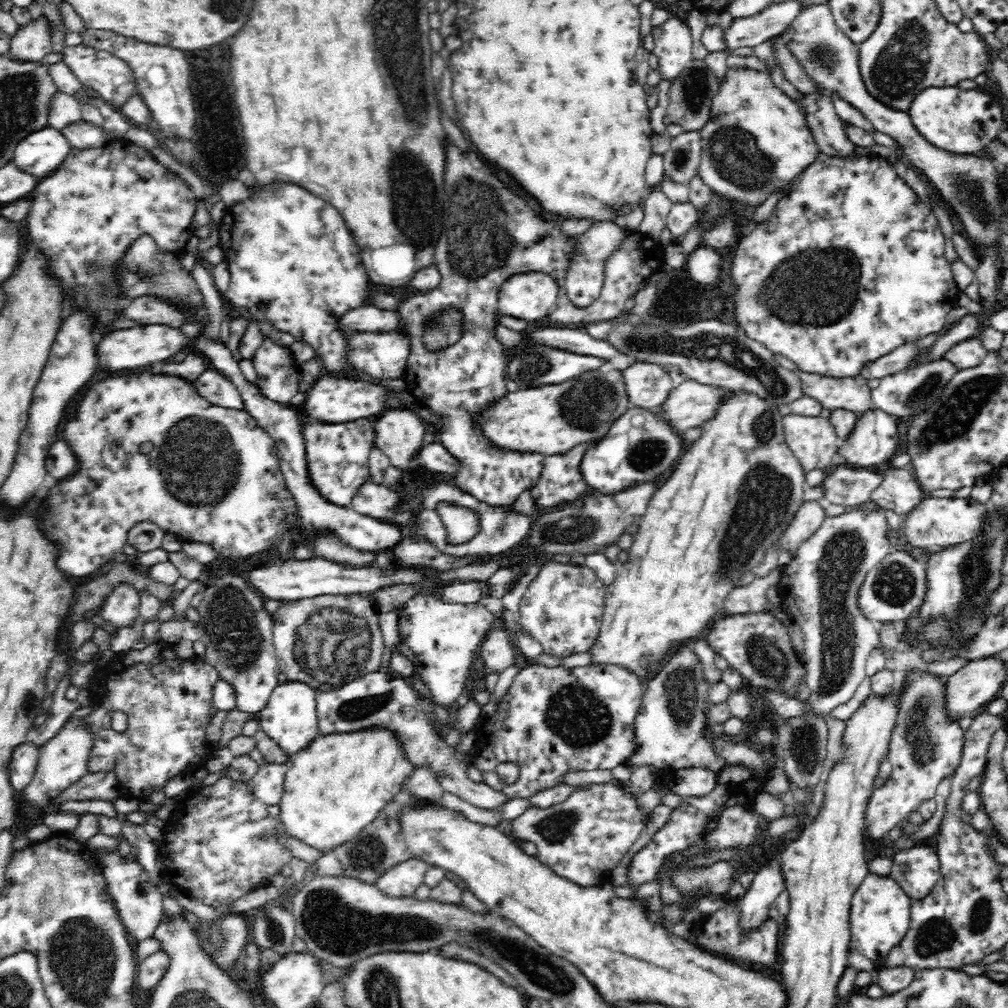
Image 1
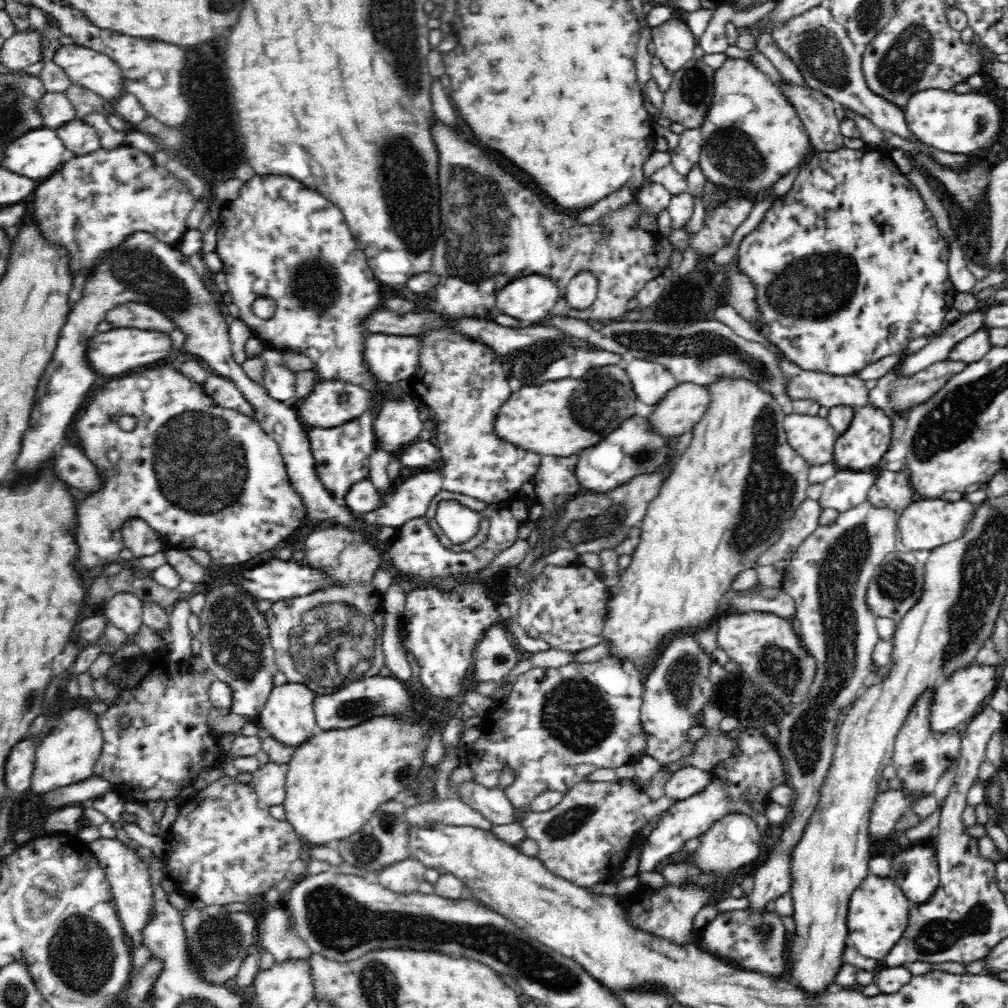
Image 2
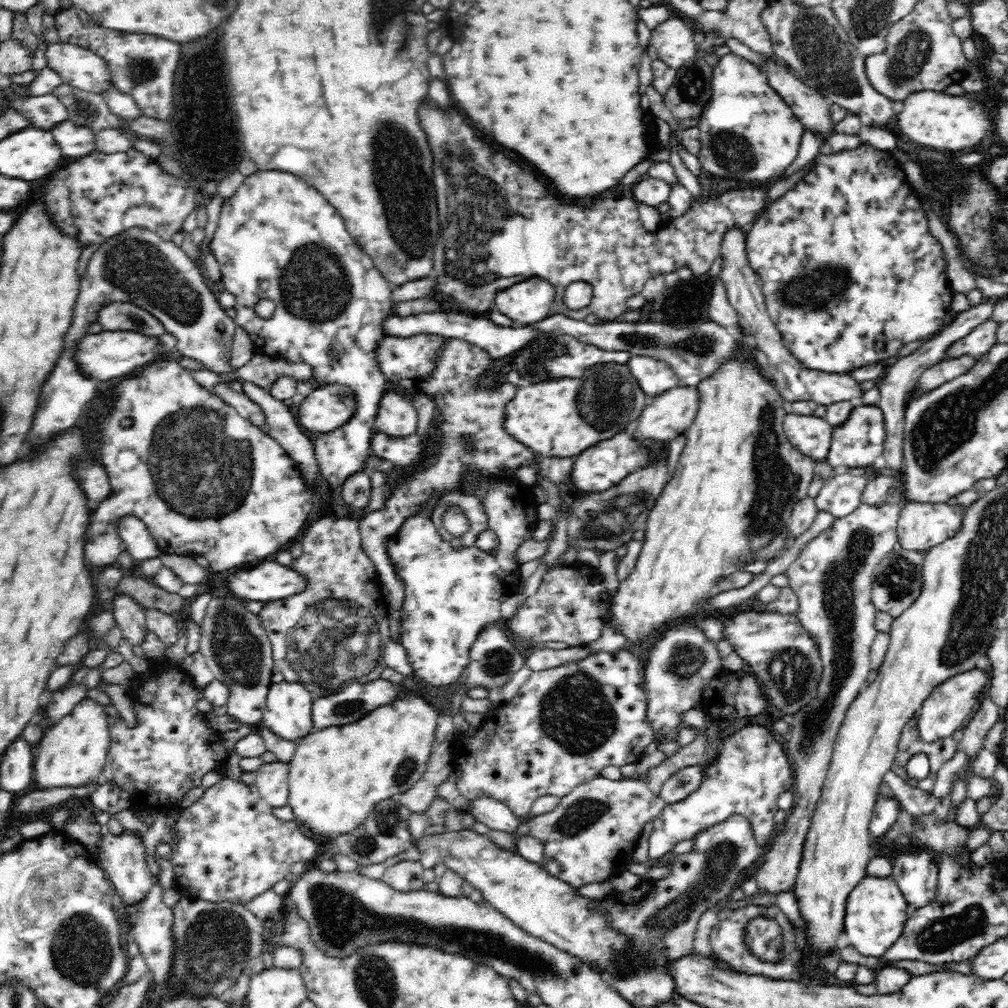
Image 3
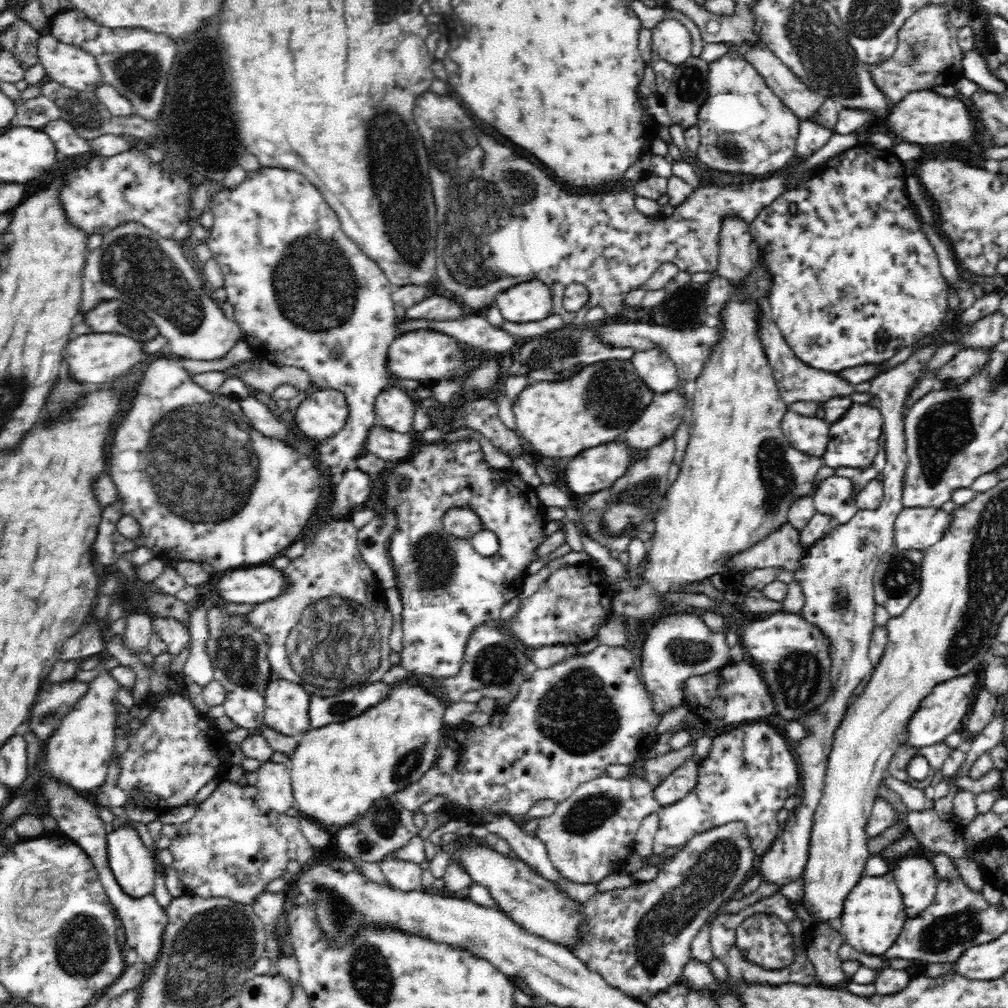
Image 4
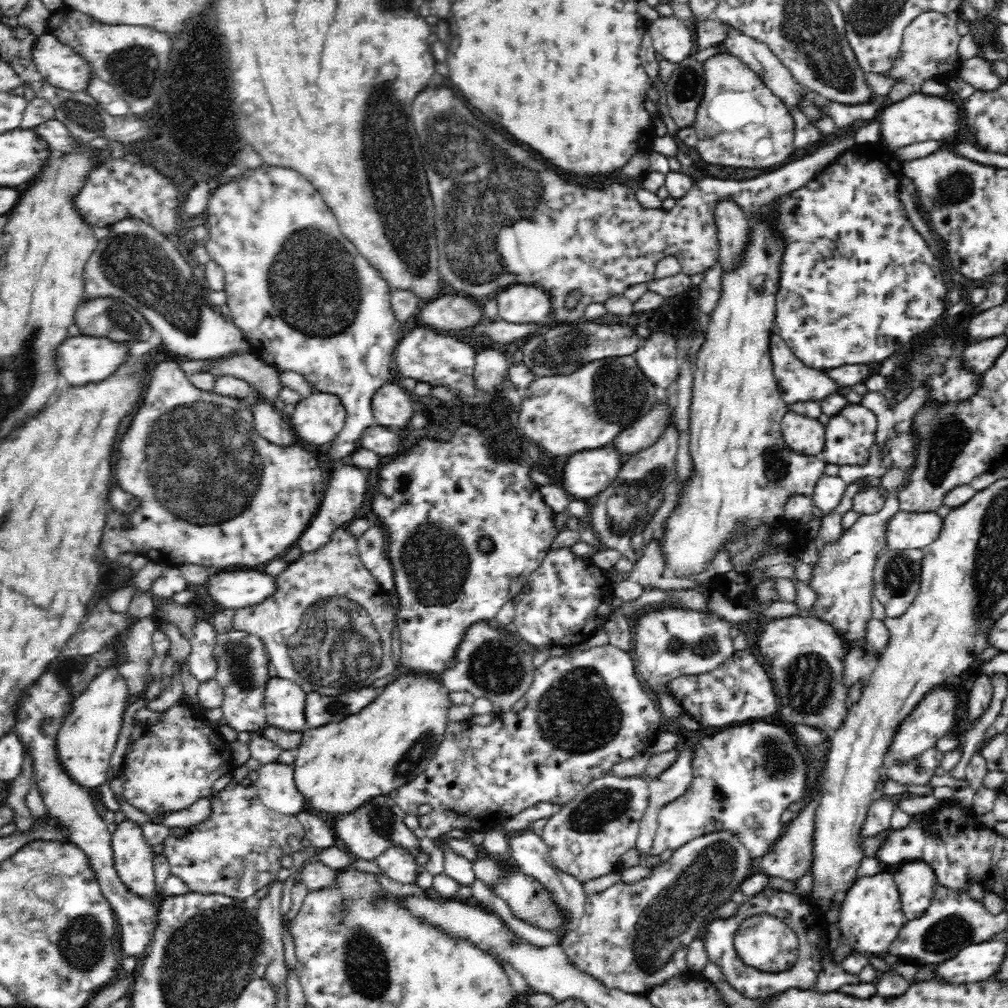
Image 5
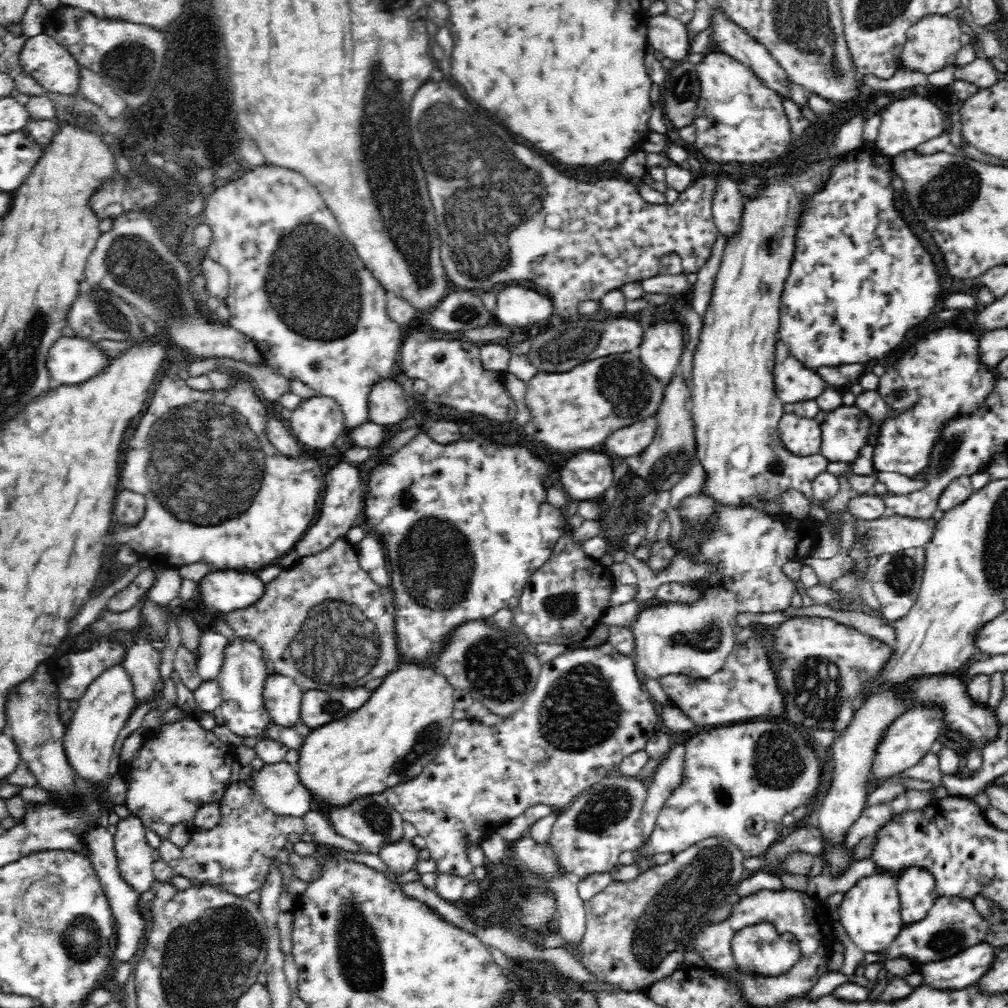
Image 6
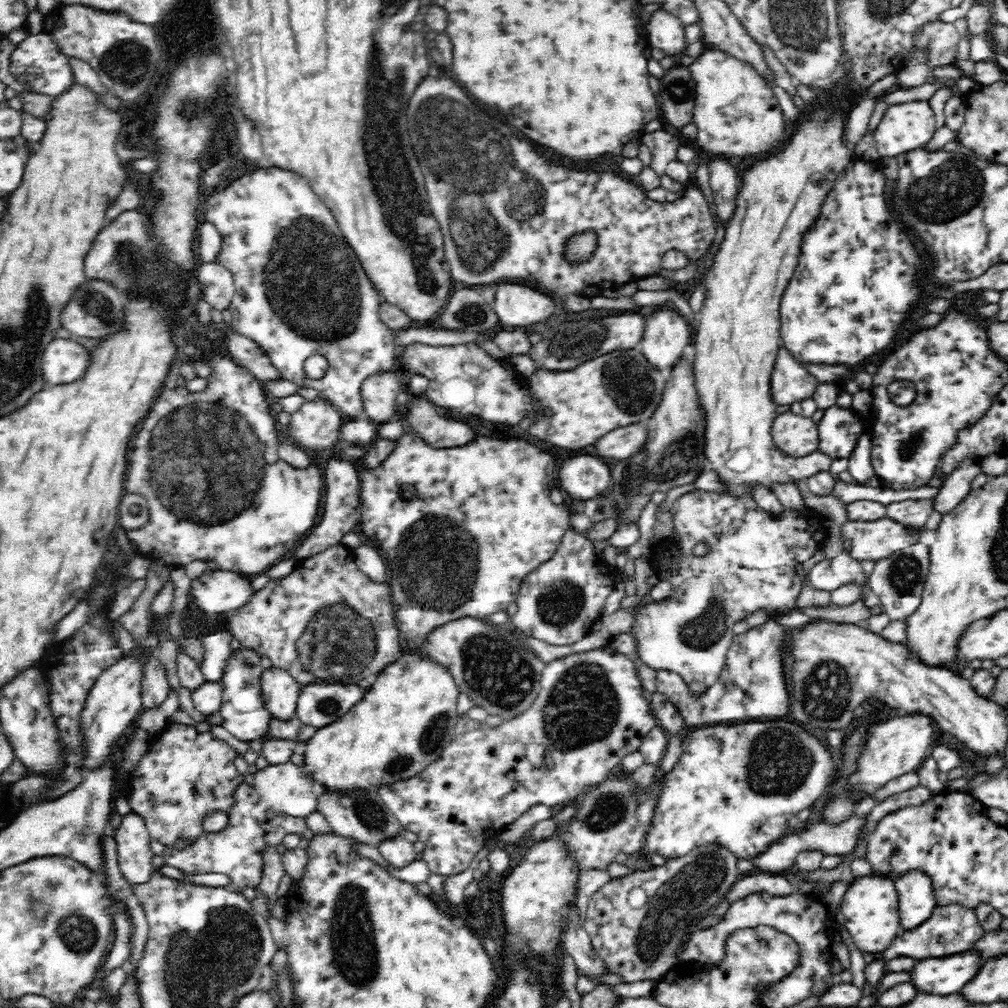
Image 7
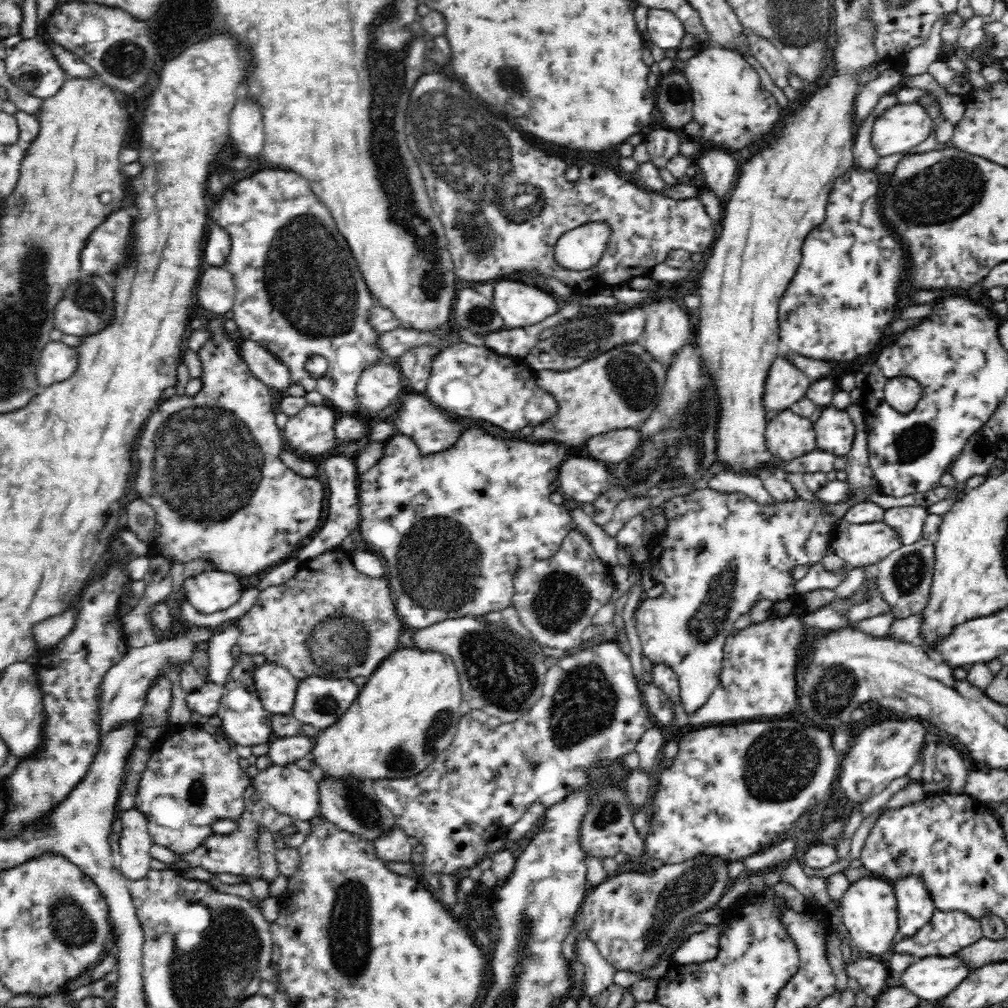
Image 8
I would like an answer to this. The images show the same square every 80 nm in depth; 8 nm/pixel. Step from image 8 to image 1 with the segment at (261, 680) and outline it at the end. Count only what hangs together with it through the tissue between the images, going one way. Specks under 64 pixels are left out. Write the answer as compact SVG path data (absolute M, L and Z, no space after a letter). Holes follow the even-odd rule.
M286 681L272 692L268 704L254 716L261 730L278 744L289 758L305 751L314 740L321 738L322 734L318 729L317 694L308 684Z

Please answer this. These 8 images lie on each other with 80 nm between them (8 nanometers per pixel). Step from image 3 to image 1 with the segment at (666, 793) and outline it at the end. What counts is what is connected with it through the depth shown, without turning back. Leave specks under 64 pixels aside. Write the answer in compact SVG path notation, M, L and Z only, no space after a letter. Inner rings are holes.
M686 768L676 772L676 779L669 785L669 790L685 797L702 797L714 792L716 784L717 774L703 768Z

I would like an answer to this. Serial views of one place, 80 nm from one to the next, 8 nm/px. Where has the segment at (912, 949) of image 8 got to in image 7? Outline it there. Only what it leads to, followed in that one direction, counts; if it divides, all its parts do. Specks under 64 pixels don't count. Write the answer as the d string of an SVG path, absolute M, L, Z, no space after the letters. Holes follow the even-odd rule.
M960 903L937 904L922 924L899 933L900 936L894 940L894 944L890 944L890 948L882 952L882 960L892 960L898 956L910 956L918 961L944 959L946 956L970 950L984 933L984 927L978 920L975 908Z

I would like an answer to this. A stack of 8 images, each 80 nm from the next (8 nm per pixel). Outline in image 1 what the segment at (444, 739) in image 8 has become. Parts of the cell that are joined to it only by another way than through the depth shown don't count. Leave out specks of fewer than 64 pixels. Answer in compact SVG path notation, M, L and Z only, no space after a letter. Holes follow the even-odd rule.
M384 729L320 737L286 762L278 820L287 836L298 838L324 854L350 842L373 824L383 808L406 786L415 768L404 759L400 741Z

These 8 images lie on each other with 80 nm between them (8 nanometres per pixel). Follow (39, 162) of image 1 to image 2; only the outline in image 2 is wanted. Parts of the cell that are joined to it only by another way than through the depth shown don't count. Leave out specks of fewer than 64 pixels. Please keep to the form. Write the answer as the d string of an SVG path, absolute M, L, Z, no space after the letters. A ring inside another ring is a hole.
M39 128L12 142L1 166L33 179L46 179L64 162L68 150L54 129Z

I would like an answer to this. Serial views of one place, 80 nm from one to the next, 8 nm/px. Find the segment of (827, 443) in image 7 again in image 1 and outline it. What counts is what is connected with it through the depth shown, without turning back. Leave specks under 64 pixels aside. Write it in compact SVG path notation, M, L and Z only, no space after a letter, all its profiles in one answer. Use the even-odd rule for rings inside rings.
M873 408L859 416L852 434L838 453L848 465L856 467L890 463L900 448L904 436L898 434L898 419L883 410Z

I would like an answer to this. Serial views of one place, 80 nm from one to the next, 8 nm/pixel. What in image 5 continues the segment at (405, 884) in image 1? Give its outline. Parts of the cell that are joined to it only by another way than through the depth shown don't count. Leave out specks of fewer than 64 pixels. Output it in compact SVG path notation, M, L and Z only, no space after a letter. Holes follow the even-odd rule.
M390 848L378 856L376 862L380 870L398 884L414 884L418 878L418 863L408 849Z

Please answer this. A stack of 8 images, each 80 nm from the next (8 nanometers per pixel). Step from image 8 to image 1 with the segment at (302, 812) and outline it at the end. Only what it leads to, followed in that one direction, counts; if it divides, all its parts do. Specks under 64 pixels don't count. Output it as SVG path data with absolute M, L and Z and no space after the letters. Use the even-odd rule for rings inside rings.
M287 764L261 765L248 783L251 791L267 805L278 805L284 792Z

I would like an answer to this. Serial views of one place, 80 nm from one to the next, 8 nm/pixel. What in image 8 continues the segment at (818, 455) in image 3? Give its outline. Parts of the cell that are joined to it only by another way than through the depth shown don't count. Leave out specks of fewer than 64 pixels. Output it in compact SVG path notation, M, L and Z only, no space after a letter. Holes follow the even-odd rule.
M789 408L779 411L778 414L769 420L766 426L766 443L768 449L774 455L784 460L800 459L801 456L814 451L817 448L816 429L814 422L808 417L794 414Z

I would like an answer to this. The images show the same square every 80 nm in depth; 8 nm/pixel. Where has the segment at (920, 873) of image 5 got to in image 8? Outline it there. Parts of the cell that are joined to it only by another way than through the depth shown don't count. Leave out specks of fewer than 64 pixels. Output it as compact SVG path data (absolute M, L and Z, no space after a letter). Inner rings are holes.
M905 876L892 883L897 898L898 920L900 920L898 936L912 936L932 918L936 905L921 876Z

